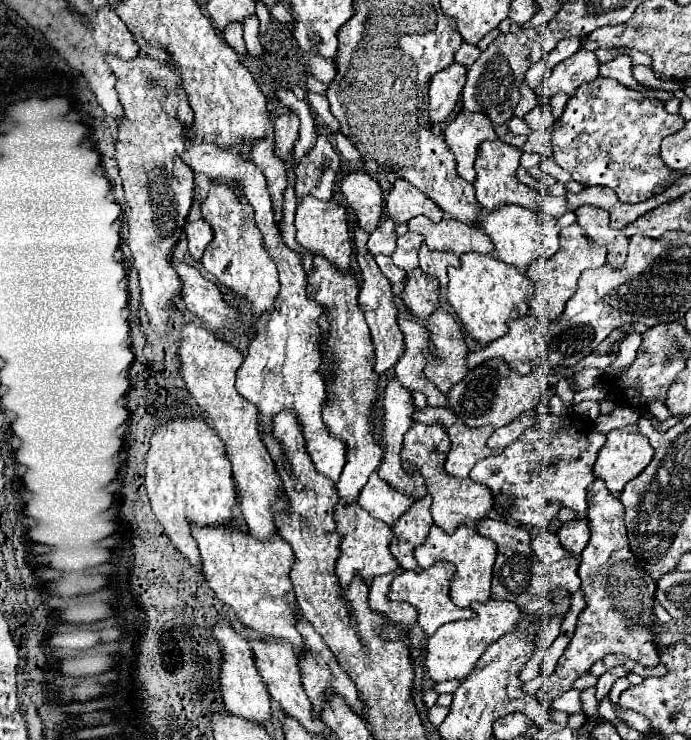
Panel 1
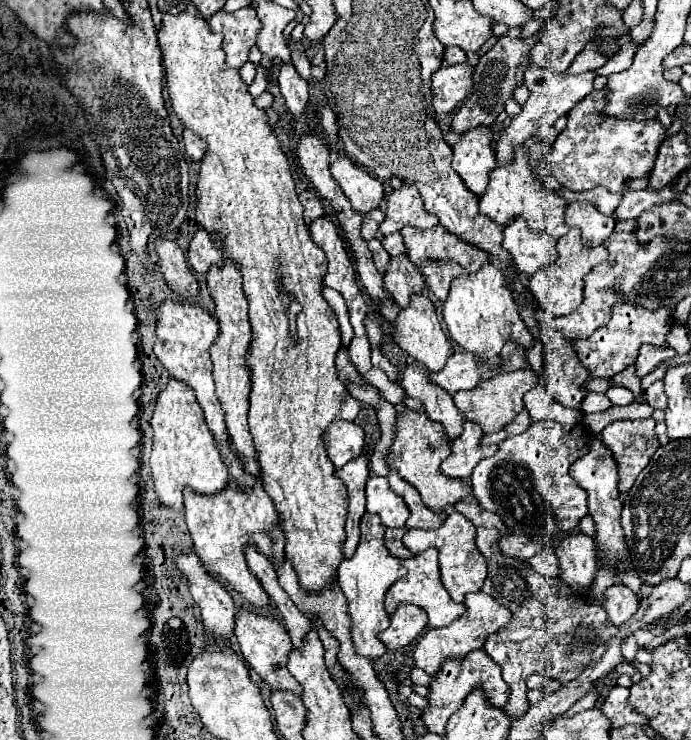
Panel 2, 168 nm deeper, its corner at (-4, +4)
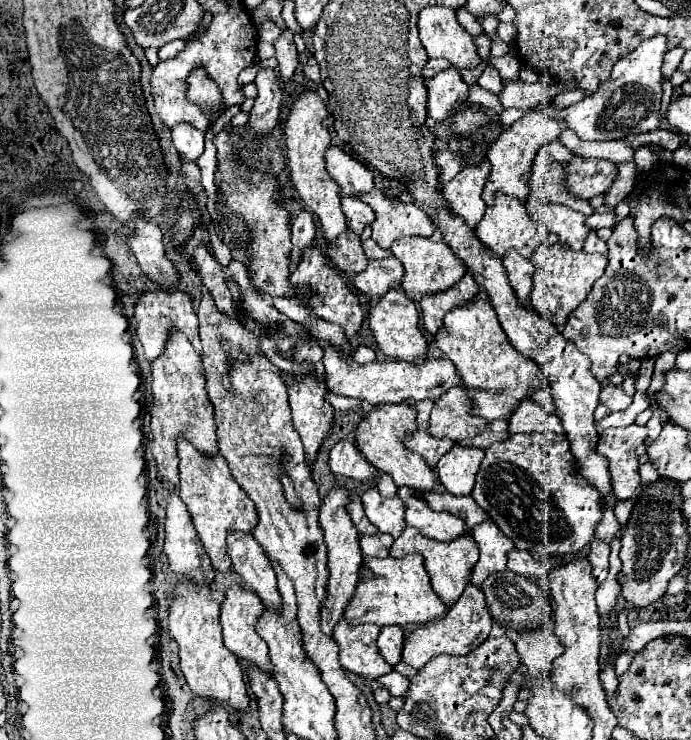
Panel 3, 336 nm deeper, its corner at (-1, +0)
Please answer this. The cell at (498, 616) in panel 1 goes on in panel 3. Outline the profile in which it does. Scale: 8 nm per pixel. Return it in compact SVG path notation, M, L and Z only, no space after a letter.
M467 586L459 600L447 610L447 614L439 620L431 620L417 630L413 630L403 642L403 662L413 666L415 670L423 668L425 662L437 654L469 654L473 648L483 644L489 638L493 620L489 616L485 594L479 586Z

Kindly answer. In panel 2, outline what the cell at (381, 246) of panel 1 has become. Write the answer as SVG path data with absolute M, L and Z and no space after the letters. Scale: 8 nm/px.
M374 212L366 214L366 216L364 216L364 224L362 224L362 238L364 238L366 242L370 242L370 240L376 236L378 226L380 226L380 222L374 218Z

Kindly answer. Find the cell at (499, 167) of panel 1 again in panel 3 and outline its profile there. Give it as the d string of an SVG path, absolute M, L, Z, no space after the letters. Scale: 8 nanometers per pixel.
M503 194L495 196L495 204L487 208L483 220L479 222L475 236L491 250L495 250L495 254L499 258L503 258L509 250L517 250L523 258L531 258L535 254L535 250L539 248L539 244L545 240L547 230L545 226L539 226L539 222L531 222L531 218L527 218L527 210L525 210L525 202L519 202L515 198L505 198Z

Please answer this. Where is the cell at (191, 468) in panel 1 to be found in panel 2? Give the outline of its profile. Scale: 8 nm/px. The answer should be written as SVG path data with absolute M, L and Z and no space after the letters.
M170 380L170 384L158 396L150 424L154 430L150 470L156 496L166 508L184 510L182 506L184 488L192 488L196 494L214 496L228 486L230 482L228 470L220 458L216 440L210 428L206 426L202 408L194 398L194 390L182 386L182 382L178 380Z

